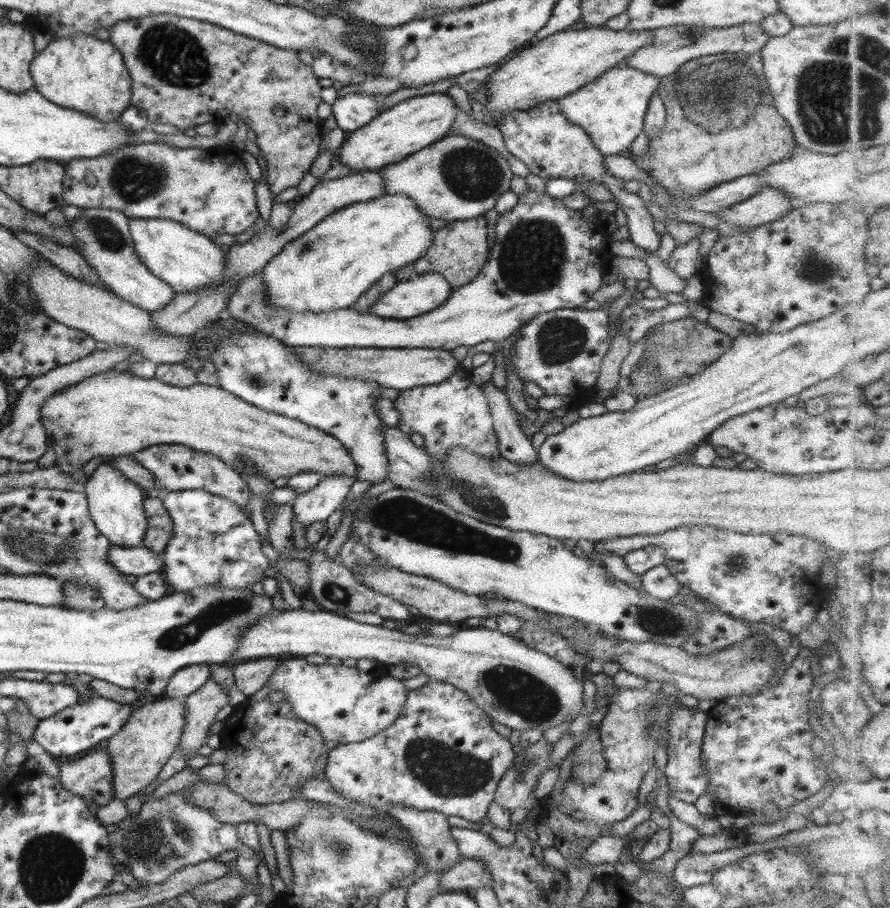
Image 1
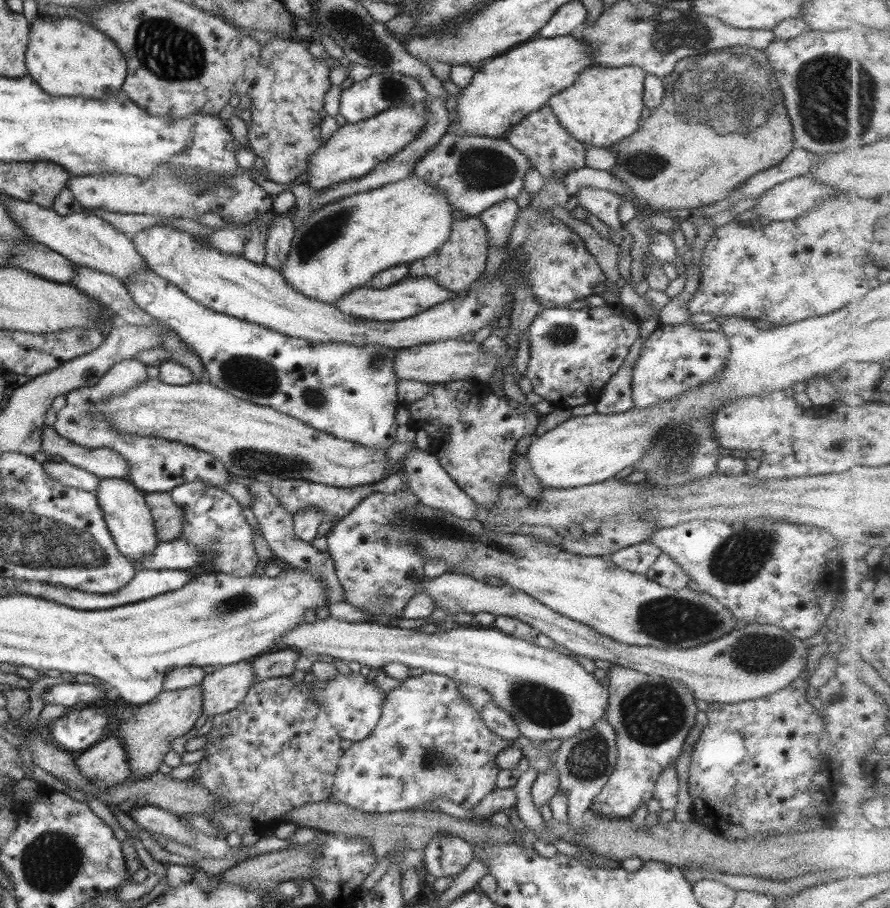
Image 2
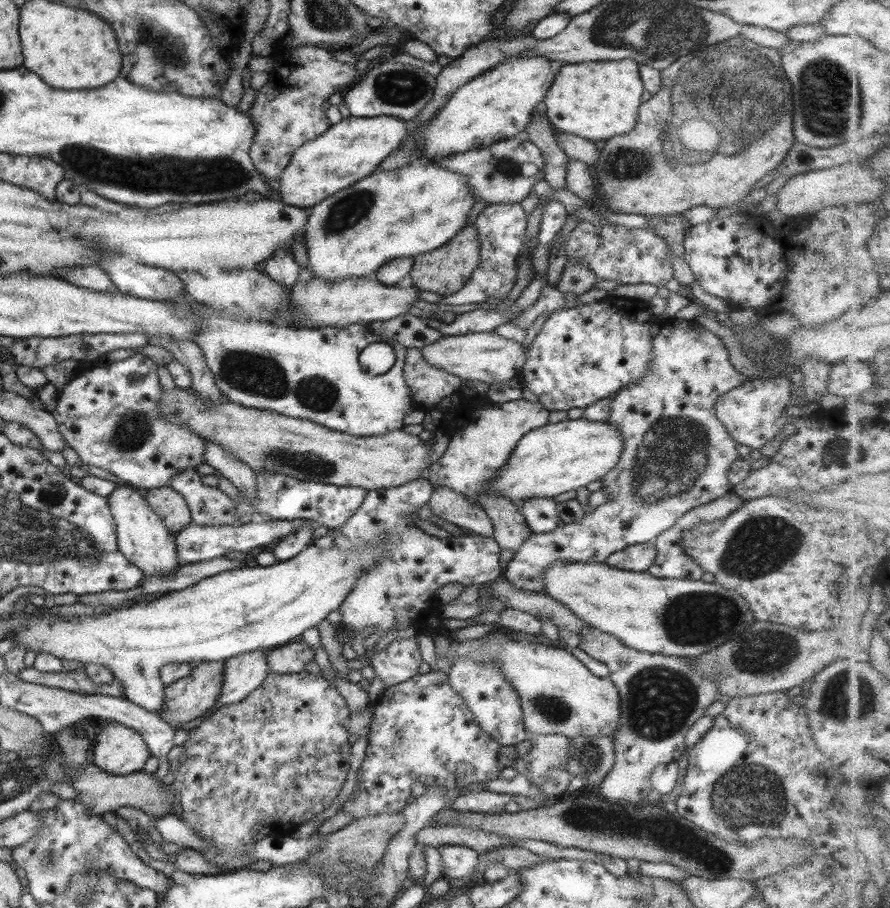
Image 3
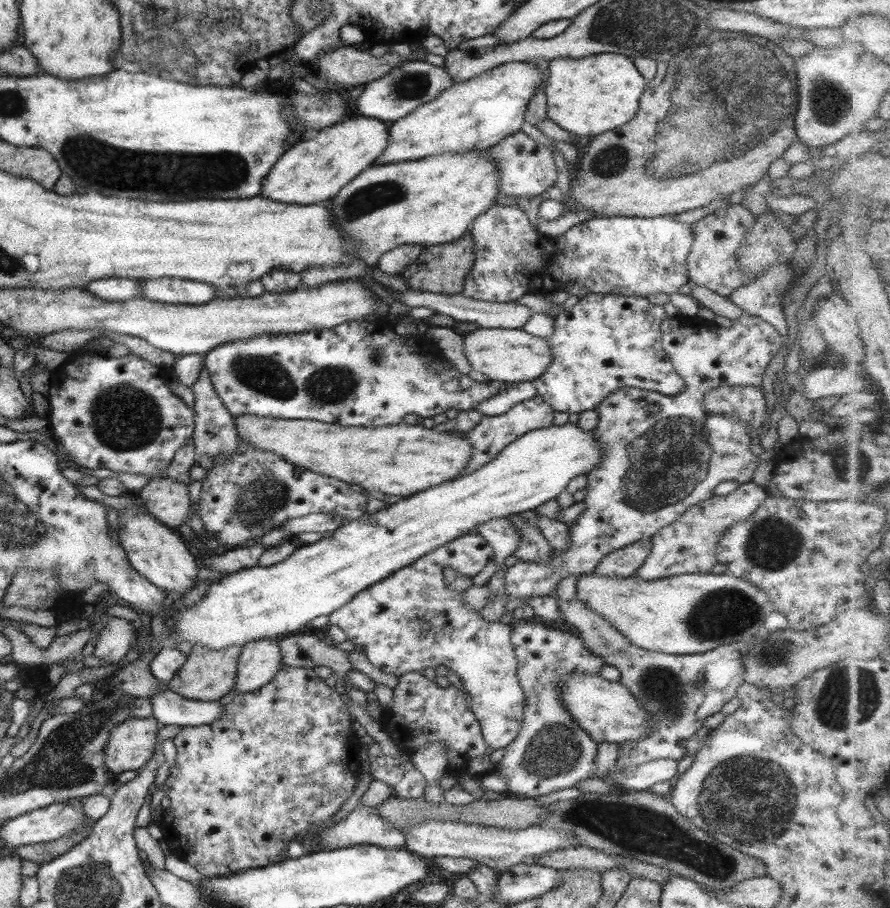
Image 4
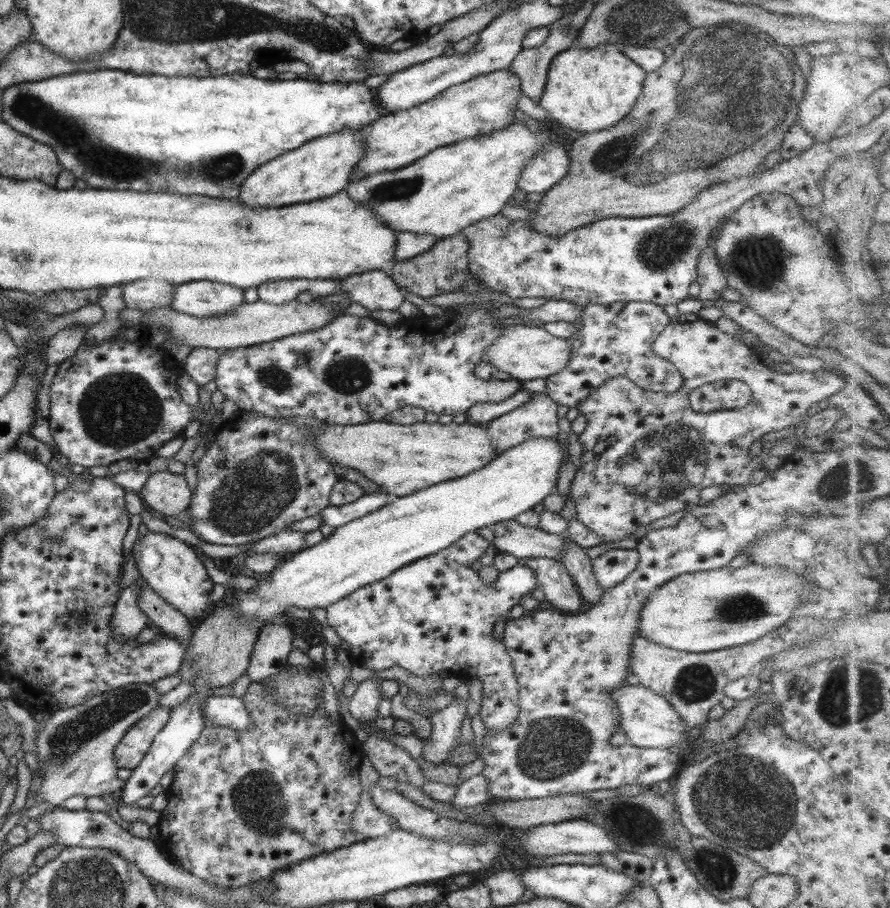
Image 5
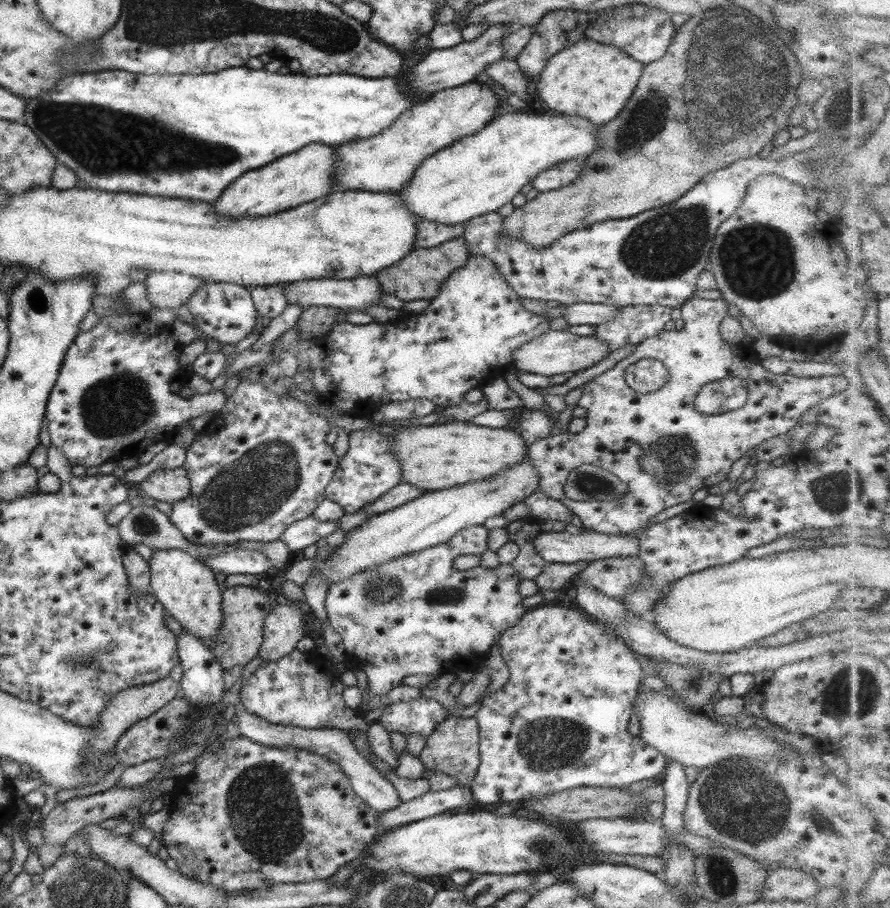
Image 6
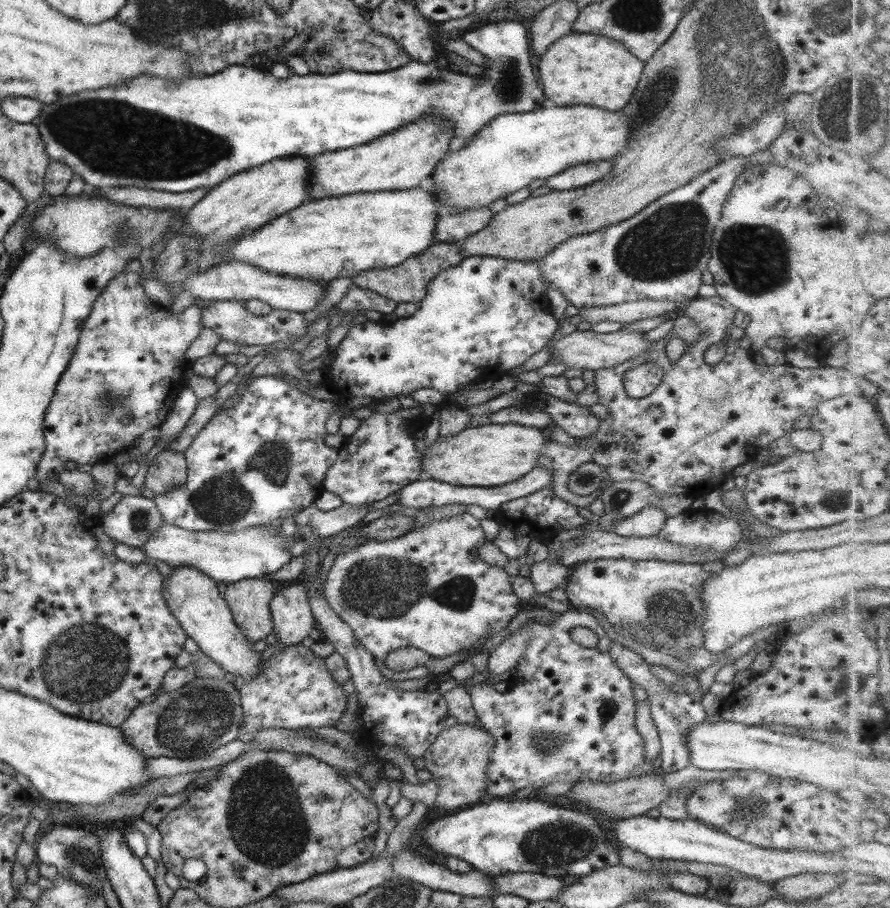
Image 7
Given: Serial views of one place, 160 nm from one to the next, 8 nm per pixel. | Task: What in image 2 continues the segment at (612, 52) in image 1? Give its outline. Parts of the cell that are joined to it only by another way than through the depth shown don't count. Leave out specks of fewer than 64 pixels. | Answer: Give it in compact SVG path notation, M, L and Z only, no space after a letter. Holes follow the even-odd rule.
M572 33L555 38L536 36L490 58L475 67L470 83L461 88L447 133L504 139L515 123L545 105L548 98L571 86L579 73L593 66L591 54L592 48L577 42Z

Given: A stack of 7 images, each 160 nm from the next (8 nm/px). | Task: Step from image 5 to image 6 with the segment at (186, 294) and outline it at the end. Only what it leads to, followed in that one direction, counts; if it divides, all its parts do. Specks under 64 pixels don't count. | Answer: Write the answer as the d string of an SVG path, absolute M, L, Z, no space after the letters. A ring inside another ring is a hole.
M211 283L197 287L186 302L194 325L207 339L218 343L235 344L251 334L255 324L256 308L250 297L249 288L231 283Z

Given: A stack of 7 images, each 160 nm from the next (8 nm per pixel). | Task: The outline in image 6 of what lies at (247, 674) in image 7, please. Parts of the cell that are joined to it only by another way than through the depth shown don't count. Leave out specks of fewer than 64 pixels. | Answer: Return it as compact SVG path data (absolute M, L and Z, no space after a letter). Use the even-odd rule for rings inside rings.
M155 550L151 558L146 561L150 576L150 593L159 602L169 616L181 625L187 633L191 633L199 639L206 647L214 643L214 636L221 628L221 593L222 588L217 585L214 572L195 557L181 550Z

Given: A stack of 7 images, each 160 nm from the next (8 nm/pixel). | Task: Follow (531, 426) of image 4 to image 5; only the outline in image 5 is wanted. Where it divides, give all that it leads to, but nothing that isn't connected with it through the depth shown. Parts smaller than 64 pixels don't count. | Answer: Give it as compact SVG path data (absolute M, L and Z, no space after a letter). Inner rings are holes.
M544 392L531 395L523 404L513 410L494 418L485 428L490 438L491 446L498 455L512 446L530 438L557 438L557 415L556 404Z

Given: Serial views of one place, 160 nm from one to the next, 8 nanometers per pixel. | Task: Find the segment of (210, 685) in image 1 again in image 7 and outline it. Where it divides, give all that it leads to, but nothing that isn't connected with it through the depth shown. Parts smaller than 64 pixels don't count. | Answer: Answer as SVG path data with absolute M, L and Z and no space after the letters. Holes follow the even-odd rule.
M301 582L280 585L269 605L272 631L282 646L300 644L313 630L308 594Z

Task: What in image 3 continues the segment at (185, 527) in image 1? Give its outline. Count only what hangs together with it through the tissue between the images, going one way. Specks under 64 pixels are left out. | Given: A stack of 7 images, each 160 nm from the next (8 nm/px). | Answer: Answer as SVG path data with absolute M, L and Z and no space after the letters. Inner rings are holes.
M184 468L167 487L179 493L187 504L191 521L201 527L234 526L237 512L233 501L216 487L204 486L193 468Z

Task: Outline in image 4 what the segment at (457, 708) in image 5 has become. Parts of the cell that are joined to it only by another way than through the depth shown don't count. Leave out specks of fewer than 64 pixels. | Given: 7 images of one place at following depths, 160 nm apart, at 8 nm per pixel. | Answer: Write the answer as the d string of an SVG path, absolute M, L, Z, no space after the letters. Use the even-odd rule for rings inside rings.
M432 742L429 746L409 755L410 762L419 774L423 775L425 786L420 796L425 802L441 802L443 789L439 786L439 778L447 772L446 746L442 742Z

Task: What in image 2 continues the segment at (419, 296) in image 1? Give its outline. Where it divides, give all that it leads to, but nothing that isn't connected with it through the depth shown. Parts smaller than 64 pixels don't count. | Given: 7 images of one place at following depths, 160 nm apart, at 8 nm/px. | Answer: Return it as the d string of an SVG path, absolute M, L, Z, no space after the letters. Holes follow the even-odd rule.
M406 278L399 283L375 290L368 286L356 288L343 295L335 304L343 314L348 314L368 321L398 321L414 317L416 314L438 305L440 302L455 298L456 293L445 290L429 278Z

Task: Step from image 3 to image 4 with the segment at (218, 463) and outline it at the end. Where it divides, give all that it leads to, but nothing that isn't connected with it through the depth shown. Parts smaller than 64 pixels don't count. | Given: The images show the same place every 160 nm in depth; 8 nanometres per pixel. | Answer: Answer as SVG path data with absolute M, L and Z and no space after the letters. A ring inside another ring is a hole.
M205 367L200 370L197 380L190 386L190 389L193 391L194 396L192 443L197 458L205 454L205 456L209 456L213 460L218 456L232 454L239 443L234 427L234 417L223 406L221 399L217 396Z

